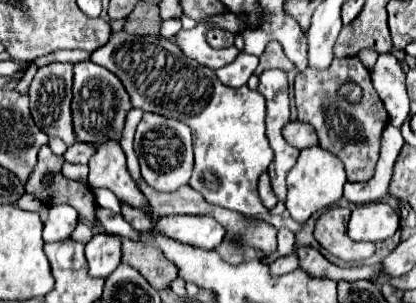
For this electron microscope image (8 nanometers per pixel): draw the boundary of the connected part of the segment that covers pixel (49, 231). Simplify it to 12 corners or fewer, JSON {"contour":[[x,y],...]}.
{"contour":[[51,206],[43,240],[63,242],[77,228],[75,208]]}

